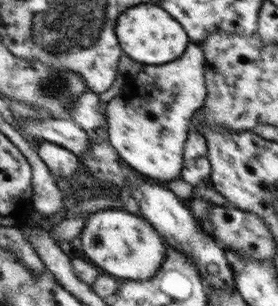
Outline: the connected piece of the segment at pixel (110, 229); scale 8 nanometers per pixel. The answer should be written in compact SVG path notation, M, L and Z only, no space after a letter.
M116 208L94 212L88 216L79 235L81 249L90 262L105 274L126 282L149 281L157 274L164 260L163 236L156 232L150 223L140 216Z

